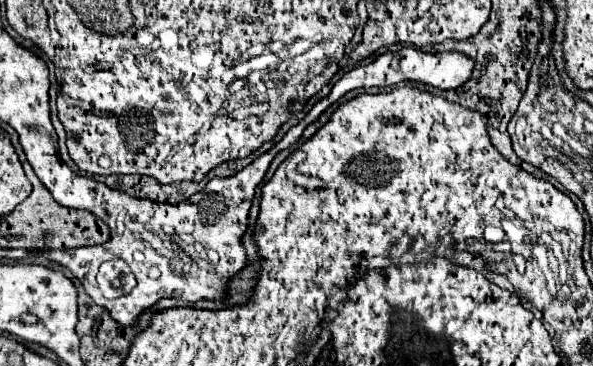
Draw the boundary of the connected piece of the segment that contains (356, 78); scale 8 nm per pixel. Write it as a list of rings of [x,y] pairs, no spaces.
[[[403,48],[403,50],[399,50],[399,52],[387,52],[387,54],[381,54],[375,62],[371,62],[371,64],[367,64],[367,66],[349,70],[349,72],[331,88],[331,94],[329,94],[327,98],[319,100],[319,102],[313,106],[313,110],[309,112],[309,116],[313,116],[311,122],[315,122],[331,104],[335,104],[341,96],[345,96],[349,90],[355,90],[355,88],[391,86],[391,84],[405,82],[405,80],[423,82],[423,84],[429,84],[429,86],[441,88],[441,90],[459,88],[459,86],[463,86],[463,84],[471,78],[473,66],[475,66],[475,62],[473,62],[469,56],[461,54],[461,52],[423,52],[423,50],[419,50],[419,48]]]

